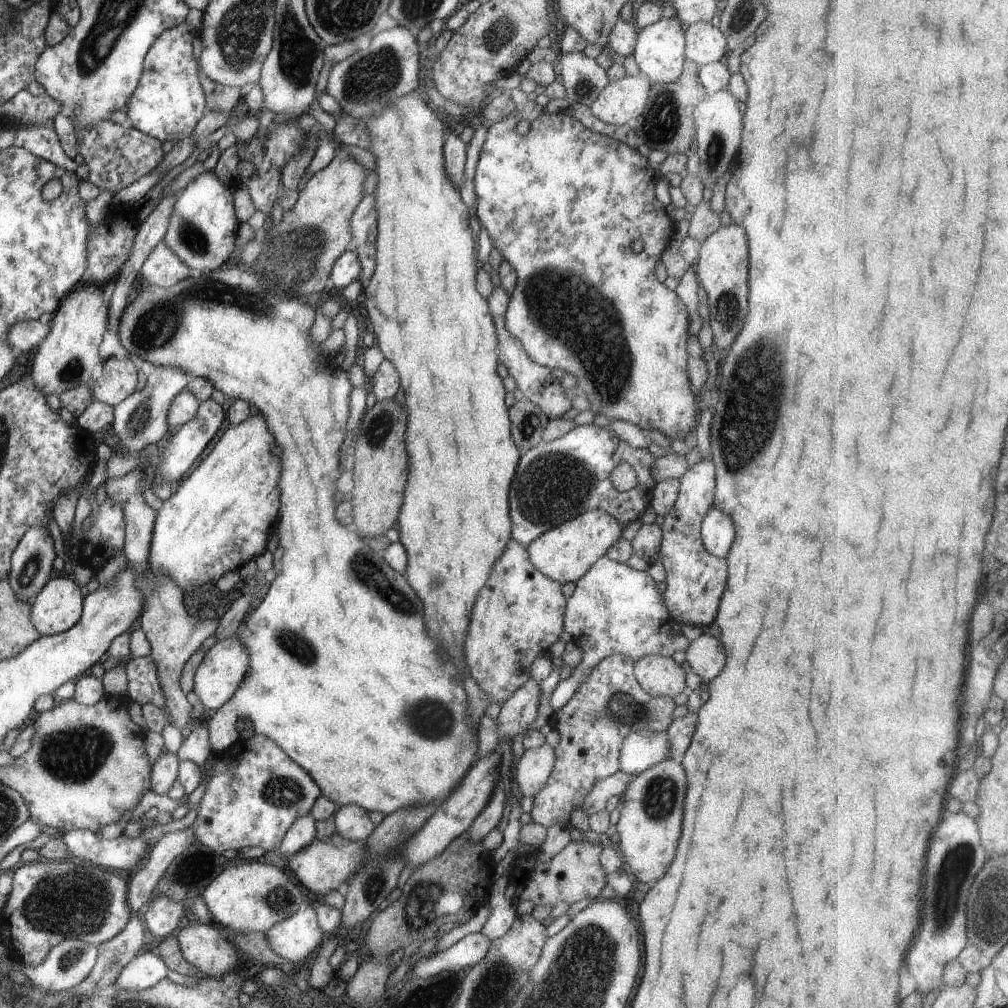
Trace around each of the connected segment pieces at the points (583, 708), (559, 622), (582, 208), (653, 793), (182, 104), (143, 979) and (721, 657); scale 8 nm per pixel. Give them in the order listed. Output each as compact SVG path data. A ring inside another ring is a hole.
M614 654L604 658L582 682L582 686L576 690L576 694L568 700L566 706L559 712L555 712L551 725L558 731L560 742L556 744L556 761L554 770L546 782L546 786L536 794L534 809L530 812L533 822L550 828L553 824L562 820L569 820L570 814L582 806L582 800L586 794L590 794L592 786L609 778L620 768L620 756L622 756L622 740L631 731L646 730L656 733L666 731L674 720L673 712L677 707L674 700L669 697L652 697L647 694L634 676L635 661L624 654Z
M513 539L506 544L504 554L494 562L490 570L490 578L478 592L474 602L466 642L464 642L464 660L470 676L474 678L479 690L490 696L492 703L499 702L502 706L520 686L531 679L532 662L543 655L547 656L550 647L559 641L564 631L564 608L566 598L562 594L562 584L548 578L532 562L528 550Z
M543 111L536 120L530 122L530 132L524 136L516 132L516 124L519 120L518 113L513 113L507 118L502 118L500 122L488 125L488 136L482 145L480 160L476 166L476 176L474 176L476 215L487 230L494 248L499 251L501 258L514 268L517 275L516 288L511 293L506 314L504 314L508 332L522 344L524 352L532 362L548 367L552 372L564 371L576 376L576 382L584 390L584 396L588 398L593 414L602 414L611 421L624 420L630 424L636 424L644 432L660 430L670 440L674 438L685 440L688 433L696 431L696 415L701 410L697 410L696 394L692 392L692 384L686 374L687 362L691 357L687 352L690 325L687 307L674 291L658 281L654 272L656 264L662 259L662 252L668 247L674 233L674 223L671 222L665 207L655 198L655 186L662 178L659 170L654 170L648 164L647 158L639 154L636 149L613 137L592 132L564 111L558 113ZM634 240L642 241L644 244L642 252L632 250Z
M667 759L635 776L624 792L625 802L616 824L619 837L616 847L638 882L653 886L672 864L682 830L682 806L686 796L684 772L681 764Z
M186 23L162 32L144 58L140 82L130 94L125 107L132 126L161 143L172 140L178 142L191 136L207 110L200 83L199 62L193 50L196 36L198 31Z
M154 949L128 962L116 980L116 988L145 990L168 977L168 966Z
M701 634L692 640L686 652L686 661L692 668L692 672L702 678L704 683L710 682L714 676L718 676L726 664L724 646L718 638L709 634Z

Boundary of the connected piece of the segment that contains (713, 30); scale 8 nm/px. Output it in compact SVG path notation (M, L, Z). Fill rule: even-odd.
M696 22L684 27L685 58L697 65L719 62L728 53L726 36L711 23Z

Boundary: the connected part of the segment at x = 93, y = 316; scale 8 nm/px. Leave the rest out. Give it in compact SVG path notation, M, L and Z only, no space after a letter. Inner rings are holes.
M78 286L60 302L52 317L52 327L48 336L34 350L36 356L32 362L30 377L42 396L55 394L60 396L68 390L85 385L92 379L94 368L102 362L100 344L108 330L109 288L103 286Z

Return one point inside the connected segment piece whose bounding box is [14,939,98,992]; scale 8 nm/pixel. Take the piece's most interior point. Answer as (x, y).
(68, 964)

